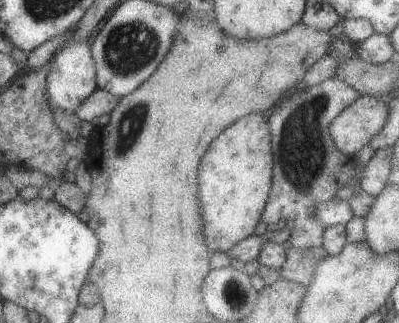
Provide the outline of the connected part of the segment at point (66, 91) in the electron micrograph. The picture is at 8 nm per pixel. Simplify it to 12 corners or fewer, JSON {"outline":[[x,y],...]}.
{"outline":[[91,41],[64,47],[48,79],[71,115],[100,88]]}

